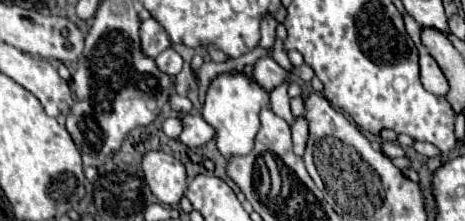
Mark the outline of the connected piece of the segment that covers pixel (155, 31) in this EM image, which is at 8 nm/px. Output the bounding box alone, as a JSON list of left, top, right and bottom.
[140,17,170,59]

